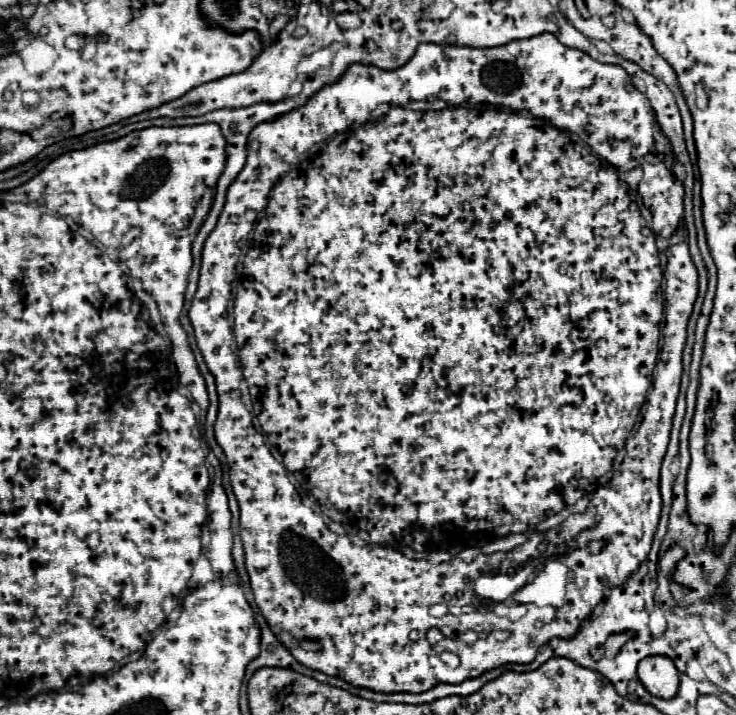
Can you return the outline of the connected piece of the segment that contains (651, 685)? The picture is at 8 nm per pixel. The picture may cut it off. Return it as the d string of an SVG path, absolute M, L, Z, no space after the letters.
M647 656L637 666L637 676L649 694L673 698L679 688L679 670L667 656Z

